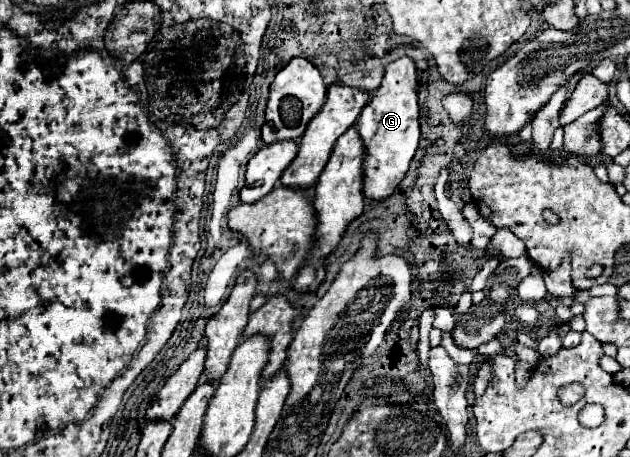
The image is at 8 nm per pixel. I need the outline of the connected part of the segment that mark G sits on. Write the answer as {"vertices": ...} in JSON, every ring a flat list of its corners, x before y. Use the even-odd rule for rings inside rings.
{"vertices":[[399,58,385,66,381,86,357,118,357,132,365,144,363,194,371,200,383,200,403,180,409,162,419,144,419,104,417,104,417,68,411,58]]}

